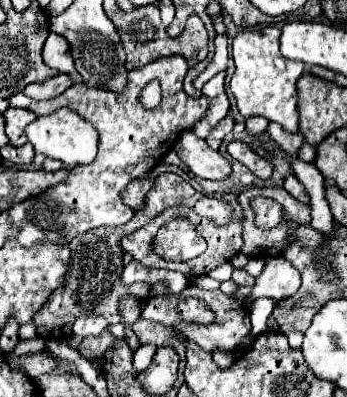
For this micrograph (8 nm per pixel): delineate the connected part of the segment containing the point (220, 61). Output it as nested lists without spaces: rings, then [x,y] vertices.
[[[218,34],[216,36],[216,52],[212,62],[208,64],[208,68],[194,80],[194,86],[200,90],[204,86],[204,80],[210,80],[212,76],[216,76],[218,72],[228,68],[228,36],[226,34]]]

